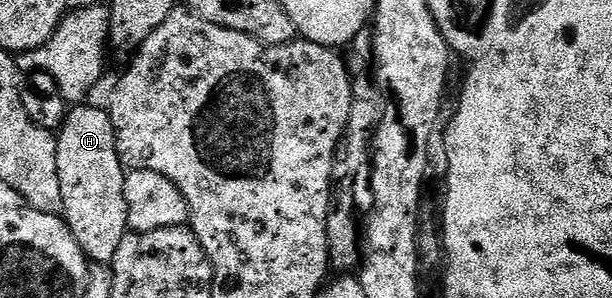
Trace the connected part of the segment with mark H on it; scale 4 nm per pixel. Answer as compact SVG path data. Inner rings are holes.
M73 105L58 131L56 155L58 180L62 184L62 217L85 258L96 264L110 264L114 252L118 252L118 244L130 232L124 195L126 168L116 151L116 129L111 113L90 105Z

